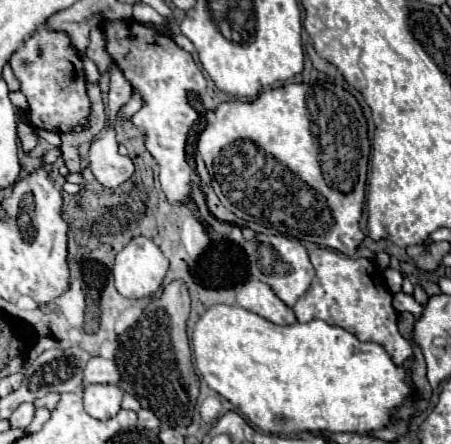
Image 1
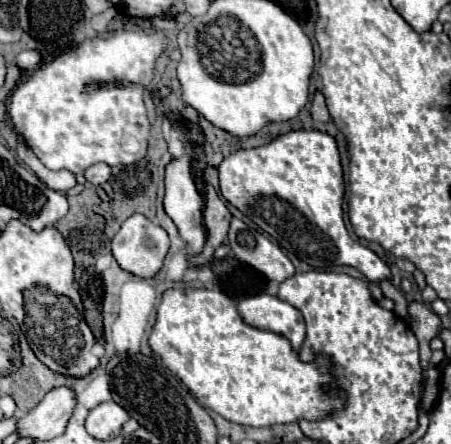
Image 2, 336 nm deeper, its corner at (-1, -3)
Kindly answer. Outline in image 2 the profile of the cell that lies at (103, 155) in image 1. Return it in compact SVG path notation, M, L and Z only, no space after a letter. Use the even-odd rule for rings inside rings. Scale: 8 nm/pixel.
M93 164L91 168L85 170L87 182L91 182L91 184L95 184L95 186L105 184L105 182L109 180L109 176L111 176L111 168L105 166L105 164Z

